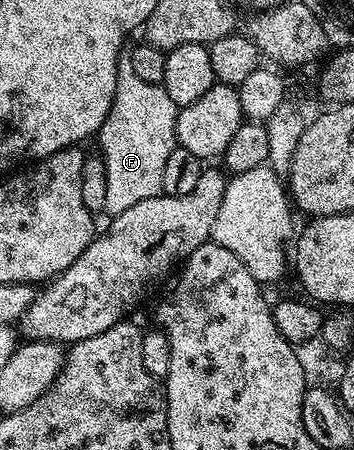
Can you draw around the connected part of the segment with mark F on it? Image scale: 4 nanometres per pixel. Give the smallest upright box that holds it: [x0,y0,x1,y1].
[100,50,177,216]

